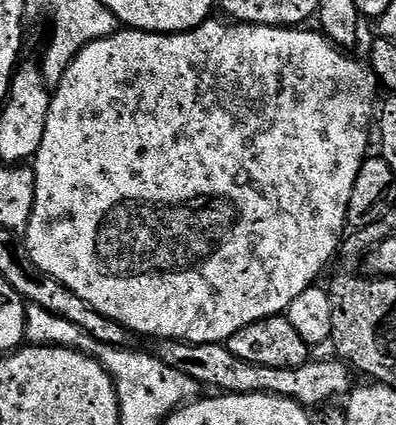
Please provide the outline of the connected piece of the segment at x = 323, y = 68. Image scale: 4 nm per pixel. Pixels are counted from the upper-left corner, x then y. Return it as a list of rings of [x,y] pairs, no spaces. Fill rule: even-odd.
[[[216,19],[204,21],[198,29],[190,29],[187,33],[144,33],[142,29],[126,28],[124,31],[118,31],[109,37],[93,41],[86,49],[81,49],[79,55],[67,67],[67,71],[61,77],[61,84],[56,86],[55,92],[49,98],[49,110],[45,119],[43,139],[31,165],[33,186],[35,187],[35,203],[31,211],[29,225],[23,234],[23,240],[25,240],[23,249],[29,260],[33,262],[33,266],[40,269],[48,277],[54,277],[56,281],[63,283],[75,296],[86,301],[91,307],[95,307],[95,311],[99,311],[104,317],[117,321],[134,334],[146,333],[149,339],[172,339],[174,341],[190,341],[196,345],[199,343],[219,345],[228,342],[229,337],[235,335],[235,331],[239,331],[251,323],[284,314],[296,297],[303,295],[303,291],[311,288],[316,282],[313,280],[324,271],[325,264],[336,255],[337,248],[341,245],[341,232],[345,229],[345,223],[347,224],[347,206],[350,204],[350,193],[356,176],[359,175],[360,167],[370,152],[368,150],[369,120],[372,117],[374,120],[375,117],[375,105],[373,109],[375,78],[365,65],[366,70],[355,58],[349,57],[353,55],[344,49],[338,49],[324,33],[320,31],[312,33],[309,27],[246,25],[221,21],[216,21]],[[261,137],[265,137],[265,149],[260,145]]]

